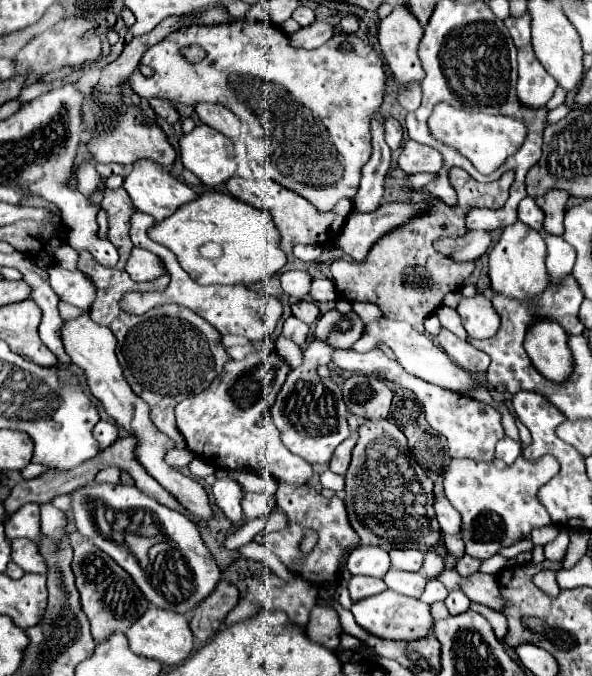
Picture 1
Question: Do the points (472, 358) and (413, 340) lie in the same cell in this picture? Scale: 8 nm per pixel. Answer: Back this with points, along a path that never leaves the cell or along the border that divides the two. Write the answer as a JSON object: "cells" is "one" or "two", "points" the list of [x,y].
{"cells":"two","points":[[438,345],[442,350],[445,350],[445,353],[458,366],[463,367],[463,369],[470,371],[476,376]]}

